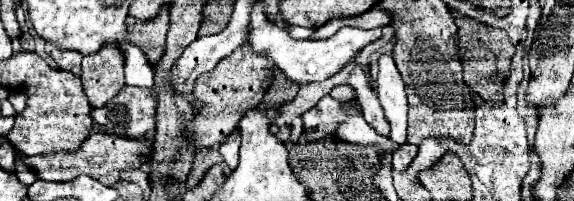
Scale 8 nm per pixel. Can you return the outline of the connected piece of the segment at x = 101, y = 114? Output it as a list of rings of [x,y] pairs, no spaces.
[[[124,86],[116,98],[104,108],[92,110],[94,124],[104,126],[110,134],[126,138],[142,138],[150,134],[154,138],[156,128],[156,96],[152,88]]]

